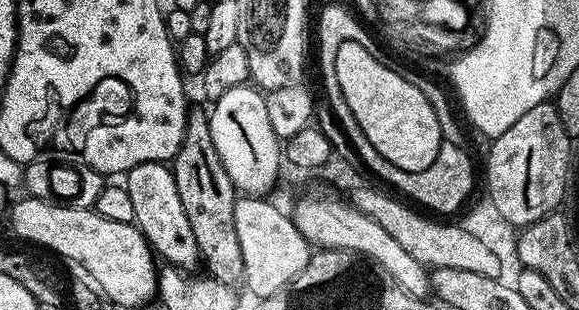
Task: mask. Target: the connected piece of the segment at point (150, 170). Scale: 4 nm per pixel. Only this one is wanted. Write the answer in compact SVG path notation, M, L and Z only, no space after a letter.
M164 162L140 164L124 175L124 185L132 199L133 225L145 236L155 255L178 270L197 271L200 248L196 248L196 236L188 224L188 216L184 216L184 204L180 204L180 192L176 192L173 169Z

